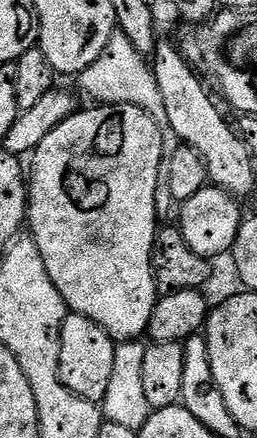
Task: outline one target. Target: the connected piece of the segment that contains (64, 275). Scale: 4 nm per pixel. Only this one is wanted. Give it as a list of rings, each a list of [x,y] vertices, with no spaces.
[[[95,104],[92,110],[80,109],[69,115],[63,123],[55,128],[39,147],[33,151],[31,170],[29,166],[29,197],[27,200],[27,222],[29,223],[30,237],[34,238],[37,248],[41,252],[41,260],[45,260],[45,272],[49,272],[49,280],[61,292],[63,301],[72,313],[89,316],[97,324],[101,324],[112,339],[120,341],[136,341],[147,330],[149,320],[152,318],[153,308],[159,299],[159,289],[156,284],[155,274],[152,272],[151,254],[155,246],[155,238],[159,231],[157,224],[157,188],[161,186],[161,175],[165,166],[163,157],[163,137],[159,125],[141,108],[129,104],[105,106]]]

